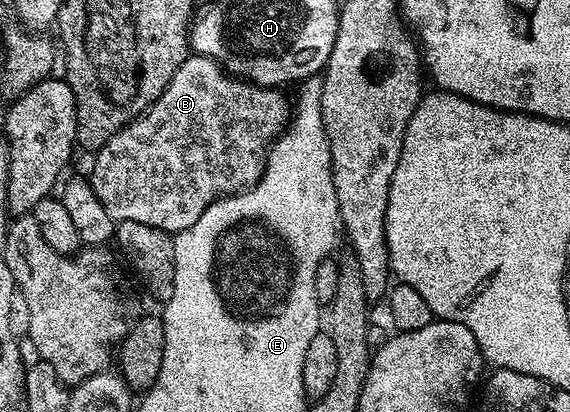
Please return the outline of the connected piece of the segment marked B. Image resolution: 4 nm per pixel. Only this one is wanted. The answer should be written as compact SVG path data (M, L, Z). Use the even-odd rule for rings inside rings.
M190 54L189 58L183 61L183 65L179 65L179 69L175 69L175 77L171 77L171 81L163 89L161 96L138 119L134 119L122 131L115 133L115 137L111 137L111 141L107 141L107 145L100 147L92 156L93 172L88 172L87 178L89 184L93 186L95 197L99 197L103 209L107 209L109 216L117 223L140 221L142 225L151 225L155 229L163 229L170 233L176 233L195 225L195 221L199 216L216 199L226 195L235 195L238 191L244 191L252 187L261 178L265 171L265 160L269 148L273 146L274 139L285 130L291 118L291 103L290 100L285 100L283 92L284 90L275 87L260 87L254 83L246 82L242 78L236 78L228 74L215 60L209 59L205 55Z

